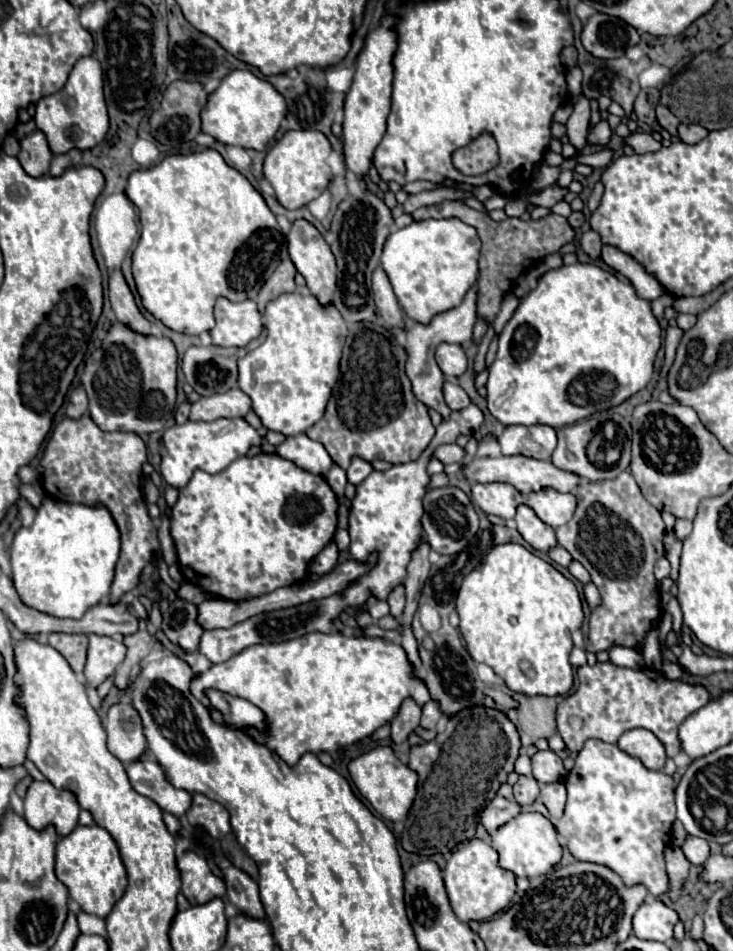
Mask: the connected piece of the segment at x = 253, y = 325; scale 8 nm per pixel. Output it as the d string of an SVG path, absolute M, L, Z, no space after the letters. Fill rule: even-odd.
M224 297L214 307L216 327L210 331L212 343L218 347L246 347L262 333L262 317L252 299L232 303Z

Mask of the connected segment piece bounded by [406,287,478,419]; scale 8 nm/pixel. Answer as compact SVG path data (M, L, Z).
M472 287L464 301L456 307L456 309L450 309L446 313L440 313L436 315L428 325L420 325L416 321L408 321L408 331L406 331L406 375L410 377L412 381L412 393L416 395L418 401L422 401L426 407L430 409L436 409L444 419L448 419L450 415L450 407L446 405L444 401L444 393L442 393L442 387L444 387L444 373L440 371L436 359L434 359L434 353L436 353L436 347L440 343L464 343L464 341L470 341L472 337L472 327L476 323L476 287Z

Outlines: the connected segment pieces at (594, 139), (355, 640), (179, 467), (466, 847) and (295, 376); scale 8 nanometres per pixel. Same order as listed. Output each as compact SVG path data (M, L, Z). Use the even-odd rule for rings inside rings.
M600 121L592 131L588 131L588 145L606 145L612 131L606 121Z
M308 633L300 639L284 641L278 645L252 645L246 647L242 653L234 655L226 663L212 665L208 671L194 675L190 683L192 695L210 711L212 719L220 725L226 725L226 719L218 709L212 707L210 699L206 697L208 689L224 691L234 697L242 697L264 713L264 731L250 729L250 737L266 745L270 751L278 753L282 761L290 767L298 763L304 753L332 753L342 747L354 745L356 741L372 735L378 727L392 721L398 713L402 699L414 697L418 705L430 701L428 689L420 679L412 677L412 667L406 659L406 653L400 645L384 643L382 639L368 639L368 637L344 637L342 633Z
M216 419L212 423L186 421L182 425L172 425L164 431L164 453L162 453L162 477L168 485L182 489L196 469L208 473L218 473L226 469L234 459L248 453L252 445L260 445L262 437L244 419Z
M470 839L459 843L452 850L452 857L446 863L444 885L450 905L462 923L486 921L496 913L504 911L514 897L516 883L514 873L498 865L498 853L480 839Z
M284 293L276 297L274 301L268 303L264 317L268 337L258 349L248 351L246 357L240 359L238 387L252 399L252 409L266 429L278 431L286 437L294 437L306 433L306 429L310 429L324 415L326 403L332 395L332 387L336 385L338 379L338 363L348 333L348 325L334 305L322 307L312 295L300 295L300 293Z

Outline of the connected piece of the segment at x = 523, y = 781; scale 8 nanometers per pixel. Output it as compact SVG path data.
M520 775L518 783L514 785L514 799L520 805L530 805L538 797L538 791L540 791L540 785L538 785L538 781L532 775L530 777Z

